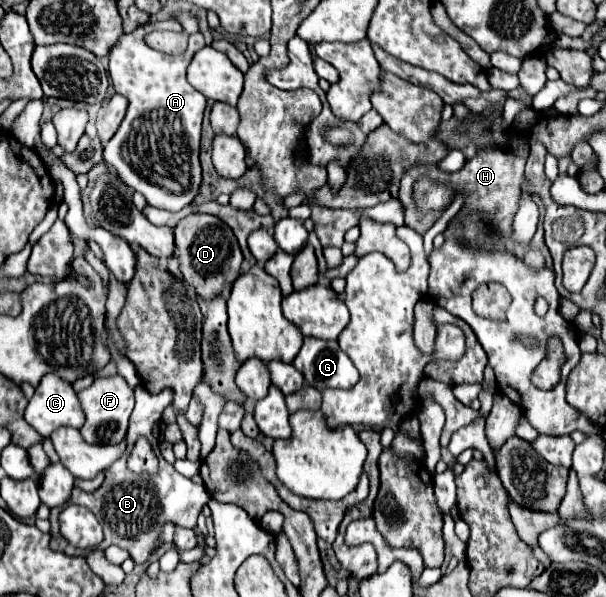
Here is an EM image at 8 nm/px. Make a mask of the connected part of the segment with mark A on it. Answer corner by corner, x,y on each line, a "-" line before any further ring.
176,20
150,22
136,28
122,38
110,50
110,80
118,94
128,98
128,112
104,148
104,160
116,168
118,176
132,190
144,194
150,206
178,212
188,206
200,192
202,168
200,168
200,126
206,108
206,98
194,90
186,80
186,68
192,56
204,48
204,36
200,32
190,34
188,48
178,54
164,54
152,50
144,38
152,30
182,32

